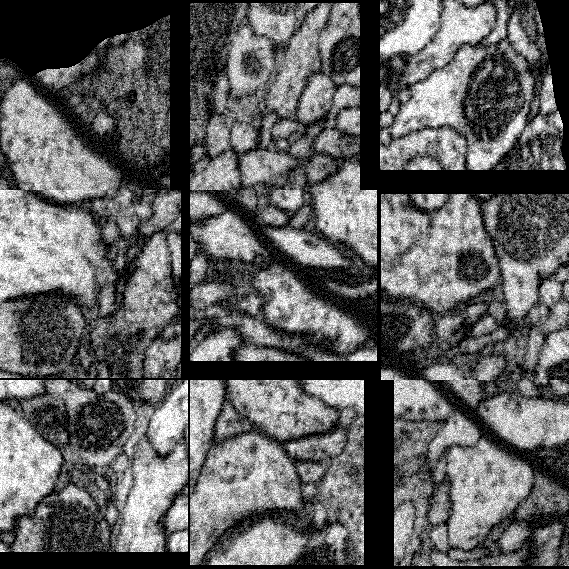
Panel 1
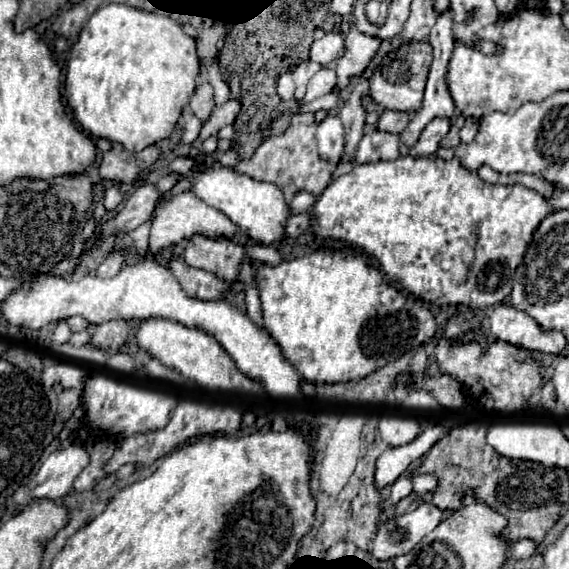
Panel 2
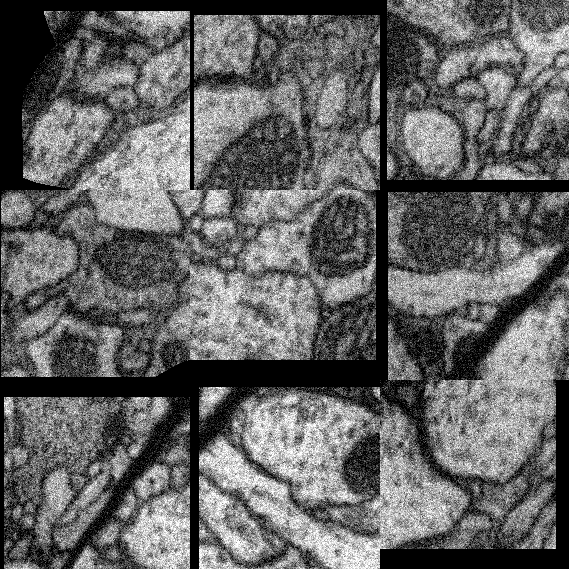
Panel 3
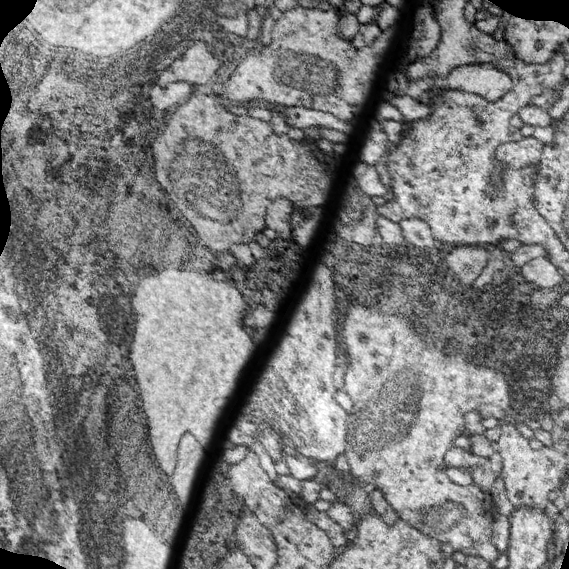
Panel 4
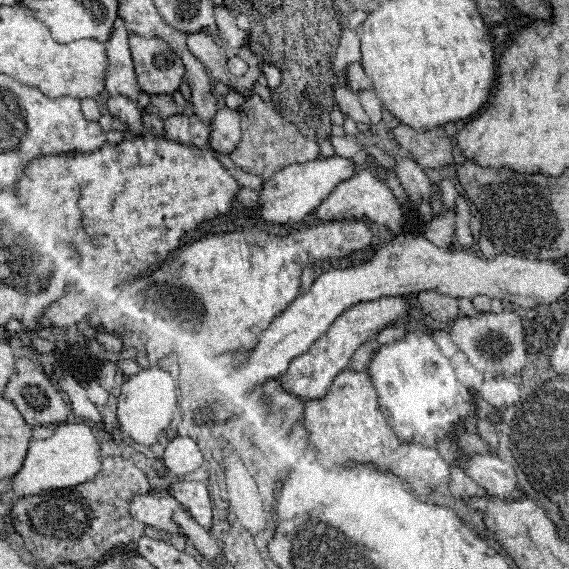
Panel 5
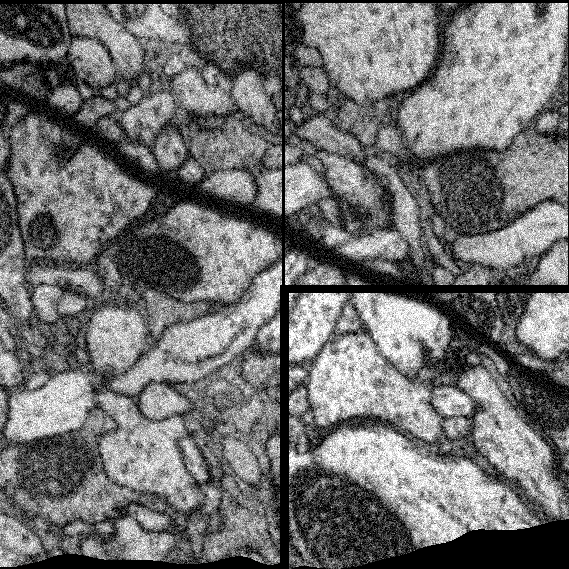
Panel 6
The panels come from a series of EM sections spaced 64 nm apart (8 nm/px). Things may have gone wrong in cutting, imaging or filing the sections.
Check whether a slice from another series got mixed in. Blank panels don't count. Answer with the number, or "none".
4

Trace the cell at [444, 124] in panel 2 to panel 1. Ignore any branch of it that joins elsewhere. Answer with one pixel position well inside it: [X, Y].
[354, 122]

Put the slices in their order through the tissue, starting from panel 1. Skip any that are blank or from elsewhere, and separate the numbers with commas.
1, 6, 3, 5, 2

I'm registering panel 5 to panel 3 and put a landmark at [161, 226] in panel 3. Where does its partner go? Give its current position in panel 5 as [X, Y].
[43, 480]

